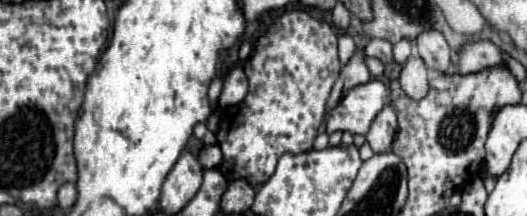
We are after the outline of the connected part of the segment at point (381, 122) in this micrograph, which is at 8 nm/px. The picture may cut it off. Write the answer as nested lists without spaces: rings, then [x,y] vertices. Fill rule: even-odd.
[[[384,107],[376,115],[376,121],[372,121],[372,129],[366,135],[366,141],[370,143],[370,147],[376,153],[388,151],[390,145],[392,145],[392,141],[394,141],[396,127],[398,127],[398,123],[396,123],[396,111],[392,107]]]

